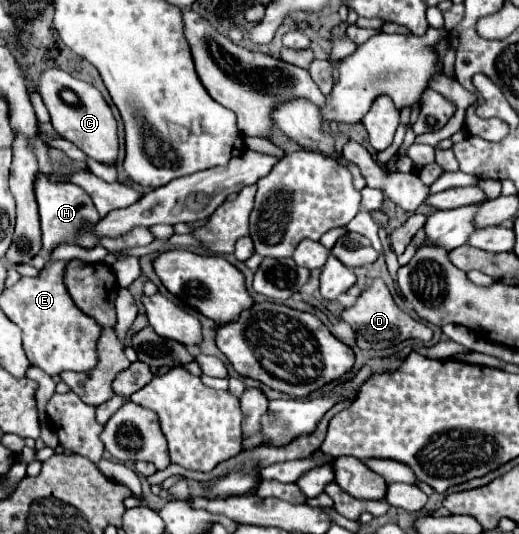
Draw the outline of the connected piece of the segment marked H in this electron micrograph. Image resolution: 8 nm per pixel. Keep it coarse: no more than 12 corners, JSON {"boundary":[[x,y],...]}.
{"boundary":[[34,184],[42,222],[42,250],[60,244],[94,248],[80,234],[100,216],[76,184]]}

